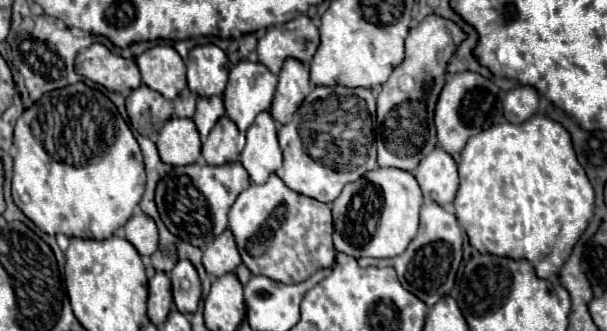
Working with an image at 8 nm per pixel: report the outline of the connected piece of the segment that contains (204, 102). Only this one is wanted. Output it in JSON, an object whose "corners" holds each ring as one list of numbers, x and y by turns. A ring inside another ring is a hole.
{"corners":[[200,97,198,105,196,105,196,113,192,117,192,121,198,127,200,137,204,139,210,129,216,125,216,121,224,115,224,103,222,97]]}

